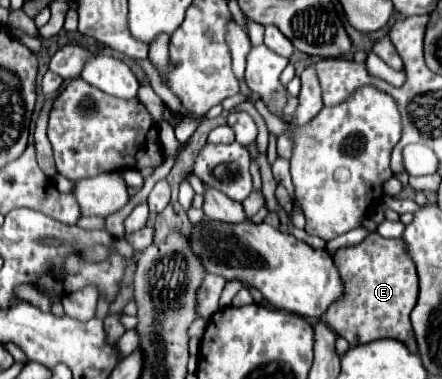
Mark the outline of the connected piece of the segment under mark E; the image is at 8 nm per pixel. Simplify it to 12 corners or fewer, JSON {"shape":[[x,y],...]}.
{"shape":[[371,232],[333,260],[345,300],[325,316],[351,346],[417,352],[417,272],[401,238]]}

